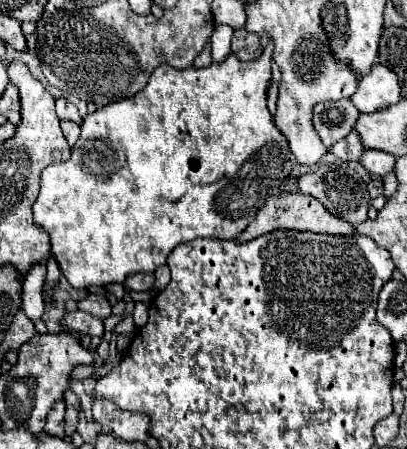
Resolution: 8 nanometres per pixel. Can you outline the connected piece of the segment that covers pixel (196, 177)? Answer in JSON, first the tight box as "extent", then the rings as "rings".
{"extent":[34,41,290,287],"rings":[[[269,41],[264,48],[262,57],[254,61],[238,61],[238,57],[230,55],[222,63],[212,63],[208,67],[196,69],[174,69],[170,65],[158,65],[154,73],[150,75],[148,85],[136,93],[134,97],[110,103],[100,107],[98,111],[86,115],[82,121],[82,135],[78,143],[72,147],[72,155],[68,161],[54,163],[42,171],[40,179],[40,193],[34,209],[34,223],[42,227],[50,235],[50,249],[60,265],[62,275],[68,279],[72,287],[92,287],[92,285],[112,285],[112,283],[124,283],[124,279],[132,273],[154,273],[156,267],[166,263],[166,257],[170,251],[180,245],[188,243],[198,237],[214,237],[214,239],[236,239],[248,223],[256,217],[258,209],[266,203],[266,191],[268,197],[280,191],[280,185],[290,175],[290,151],[284,135],[276,129],[274,119],[266,107],[266,87],[272,79],[270,73],[270,60],[274,50],[274,42]]]}

